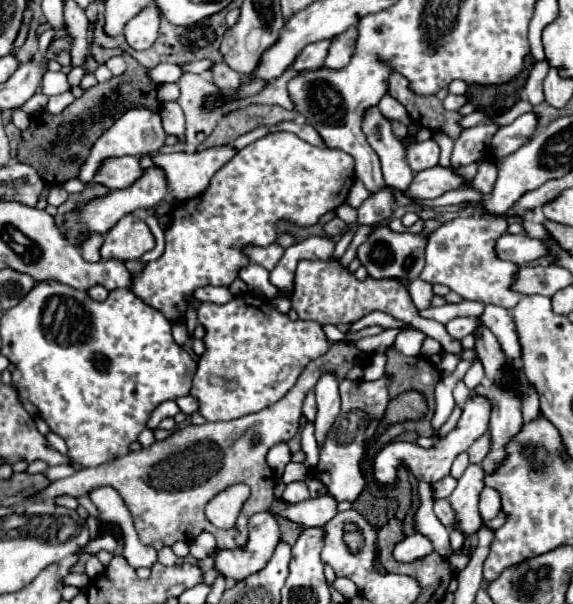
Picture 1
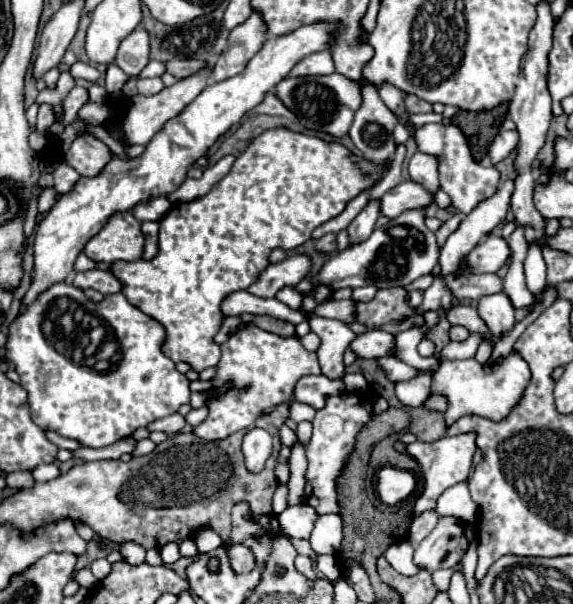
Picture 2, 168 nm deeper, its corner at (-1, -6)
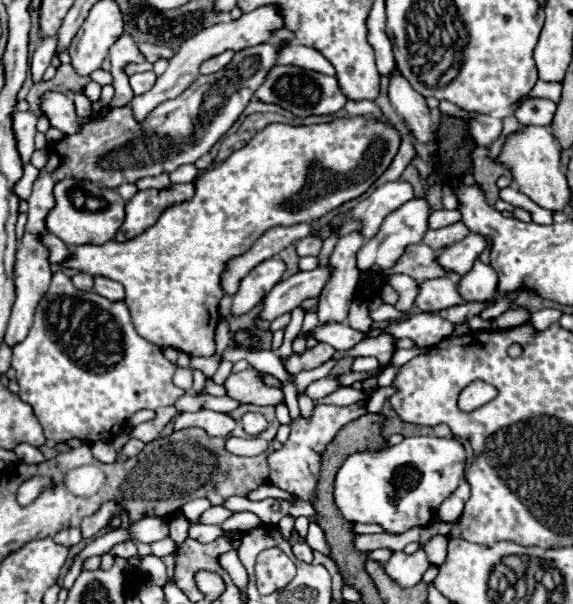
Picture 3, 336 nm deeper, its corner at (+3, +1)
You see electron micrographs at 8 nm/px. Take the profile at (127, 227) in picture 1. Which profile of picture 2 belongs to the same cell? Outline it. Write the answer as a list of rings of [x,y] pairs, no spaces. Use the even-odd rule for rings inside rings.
[[[132,212],[114,214],[108,224],[86,244],[86,256],[96,264],[136,260],[144,252],[144,234]]]

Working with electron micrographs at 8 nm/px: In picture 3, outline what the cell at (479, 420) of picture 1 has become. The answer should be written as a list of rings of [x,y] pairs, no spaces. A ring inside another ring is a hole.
[[[408,437],[394,447],[354,453],[336,473],[334,501],[346,521],[376,523],[386,533],[402,535],[410,527],[424,527],[432,523],[438,505],[460,485],[464,477],[464,461],[466,451],[454,437]],[[404,465],[414,467],[420,473],[420,481],[404,497],[394,497],[392,501],[396,505],[390,505],[390,477],[394,477],[394,473]]]

